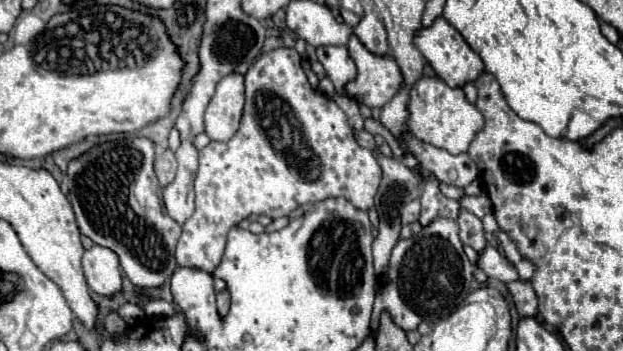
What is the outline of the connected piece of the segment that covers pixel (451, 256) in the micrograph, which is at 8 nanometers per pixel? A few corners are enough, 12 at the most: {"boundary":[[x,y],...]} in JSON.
{"boundary":[[453,219],[401,239],[374,301],[403,331],[465,303],[475,267]]}

